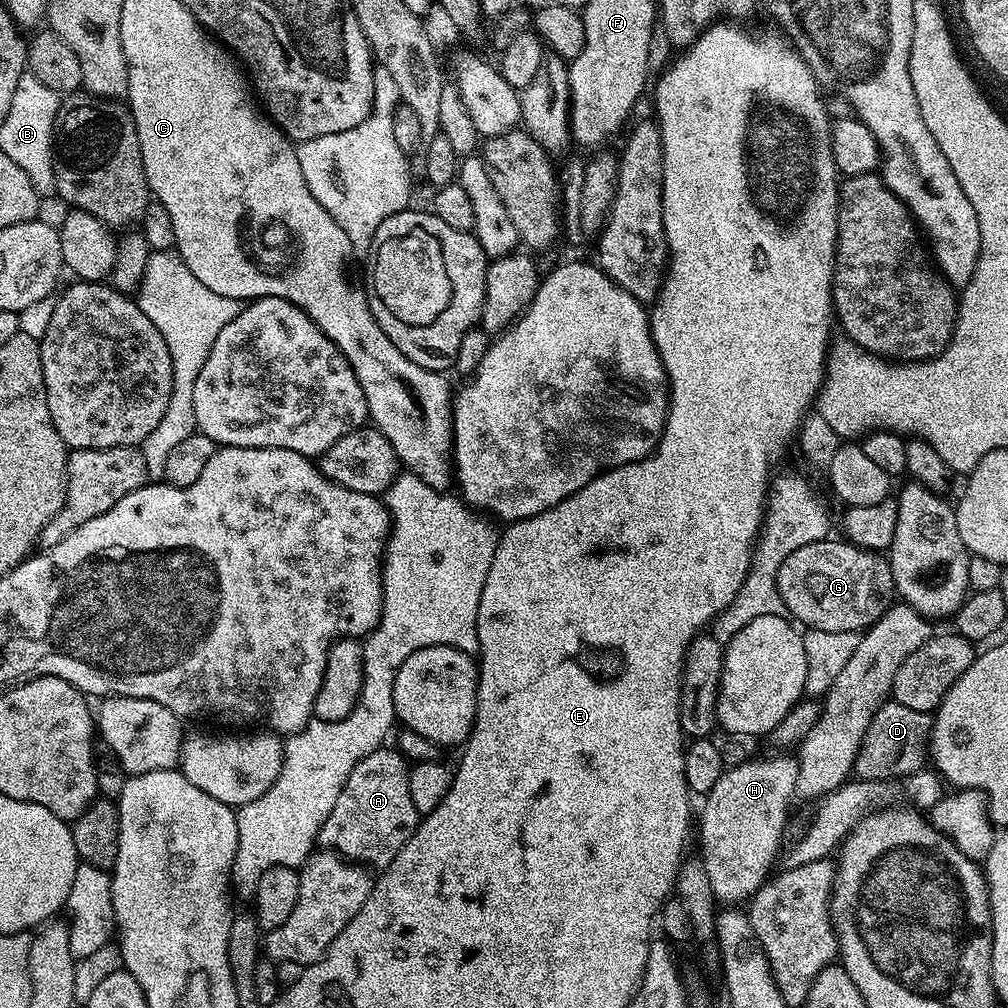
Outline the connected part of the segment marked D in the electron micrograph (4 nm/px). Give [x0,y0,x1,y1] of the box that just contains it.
[854,699,933,781]

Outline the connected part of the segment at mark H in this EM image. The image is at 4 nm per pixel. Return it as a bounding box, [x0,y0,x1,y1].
[698,755,800,906]

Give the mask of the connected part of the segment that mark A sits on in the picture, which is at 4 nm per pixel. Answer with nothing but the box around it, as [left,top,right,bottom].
[318,747,422,866]

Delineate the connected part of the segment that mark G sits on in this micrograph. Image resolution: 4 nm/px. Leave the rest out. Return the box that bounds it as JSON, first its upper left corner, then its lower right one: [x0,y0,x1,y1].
[775,539,896,634]

